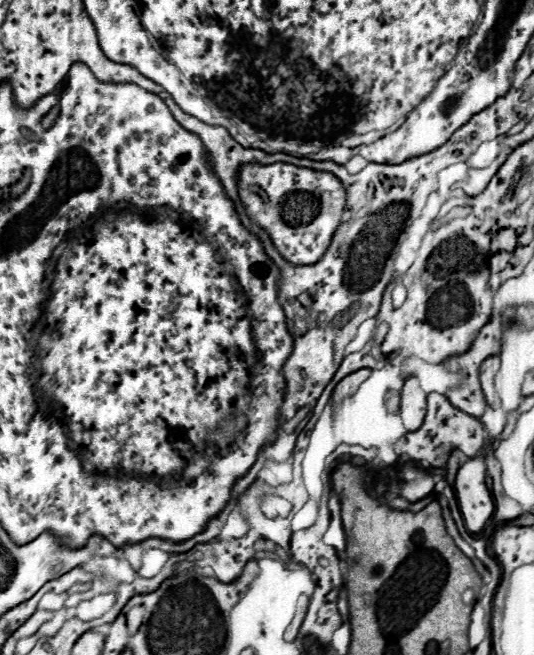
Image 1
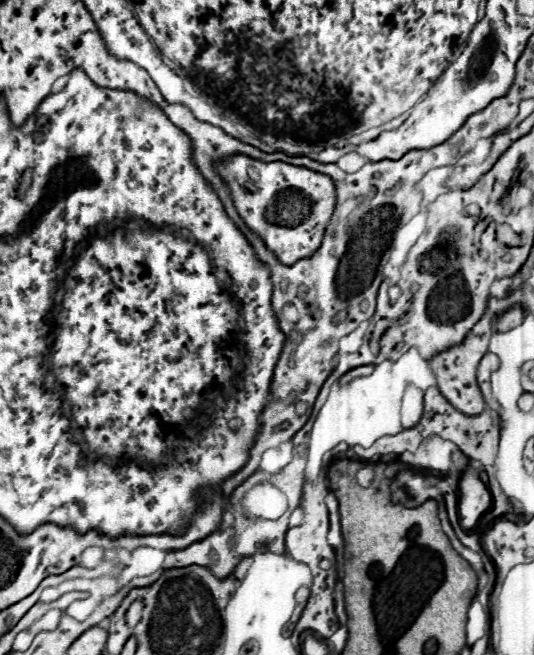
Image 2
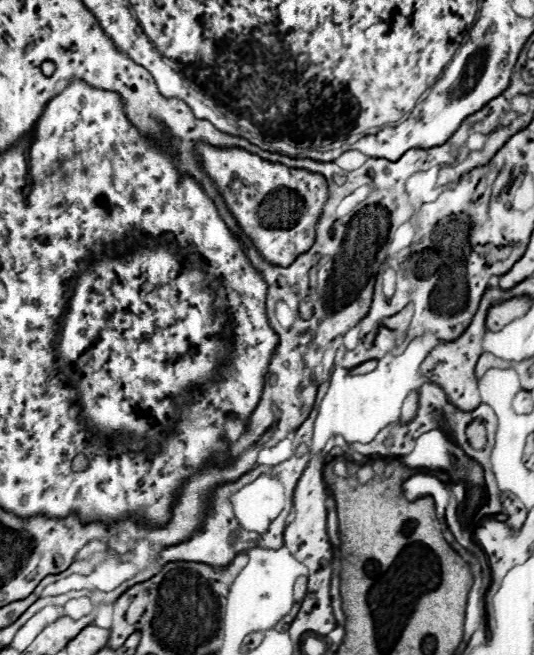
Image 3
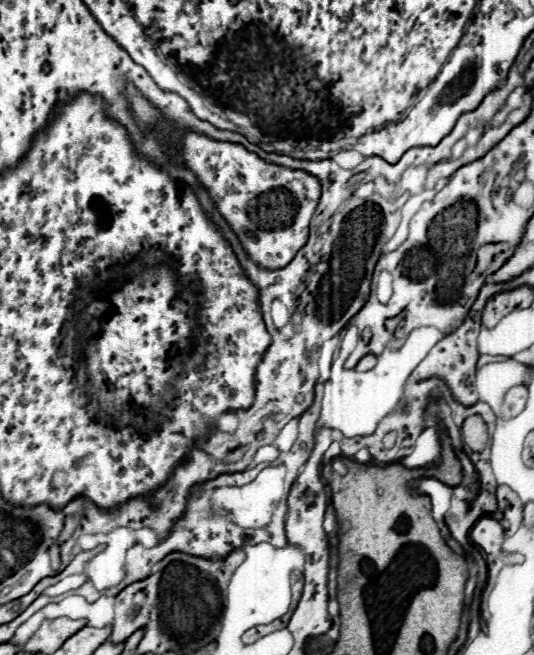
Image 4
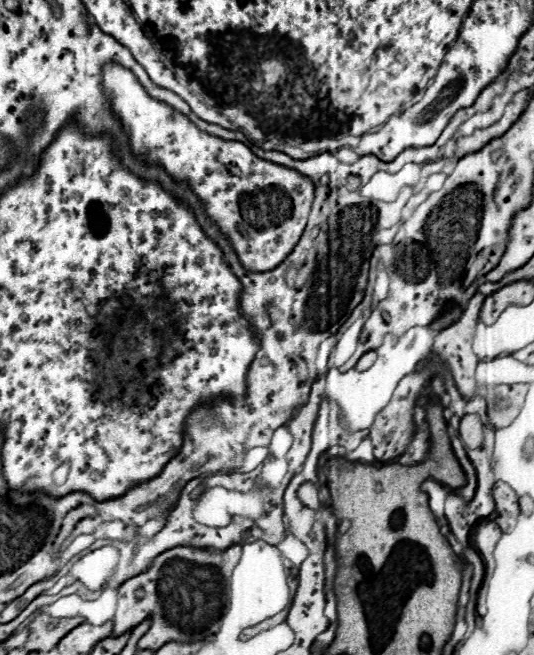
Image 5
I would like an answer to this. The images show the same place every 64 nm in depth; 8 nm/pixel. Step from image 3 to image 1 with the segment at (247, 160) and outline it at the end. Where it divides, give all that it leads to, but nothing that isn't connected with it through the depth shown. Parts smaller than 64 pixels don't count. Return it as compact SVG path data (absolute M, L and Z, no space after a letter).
M276 162L268 166L246 164L238 178L240 200L248 216L268 230L274 246L292 264L316 264L328 250L334 232L344 222L346 190L342 182L330 172L316 172L292 164Z

